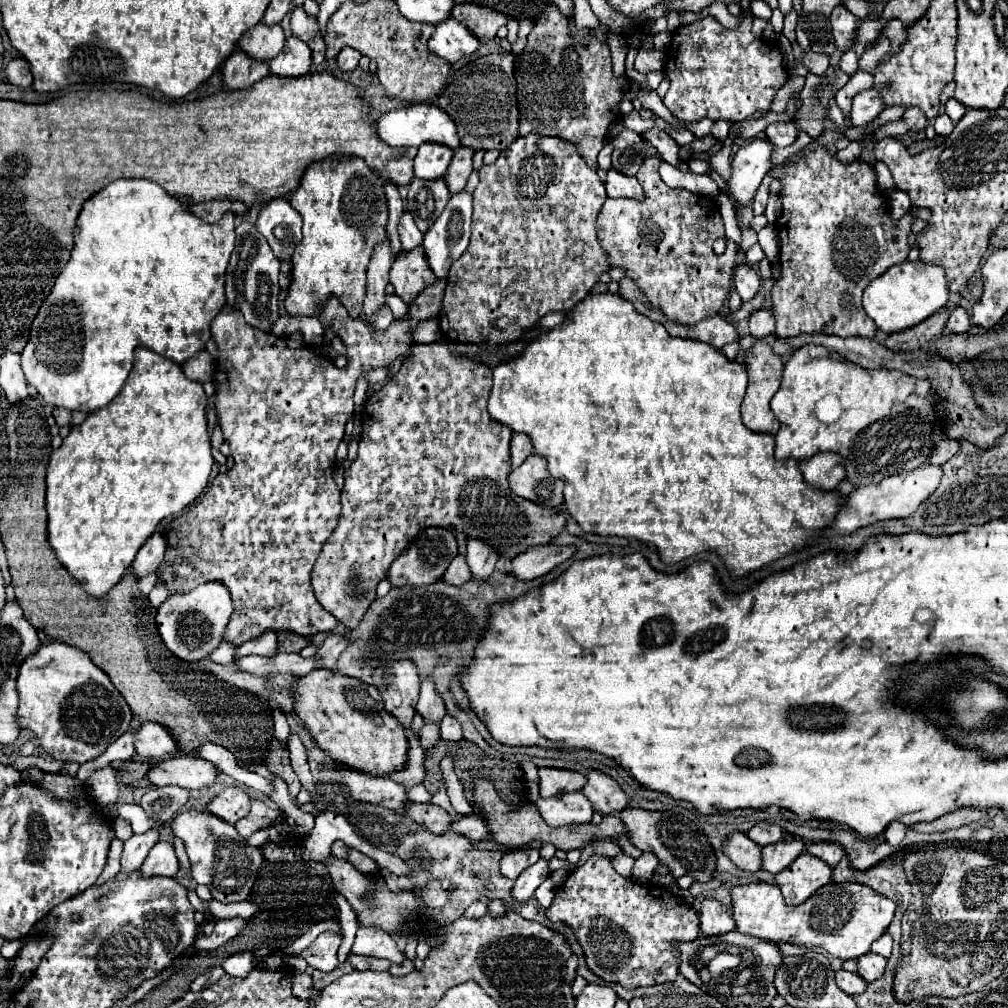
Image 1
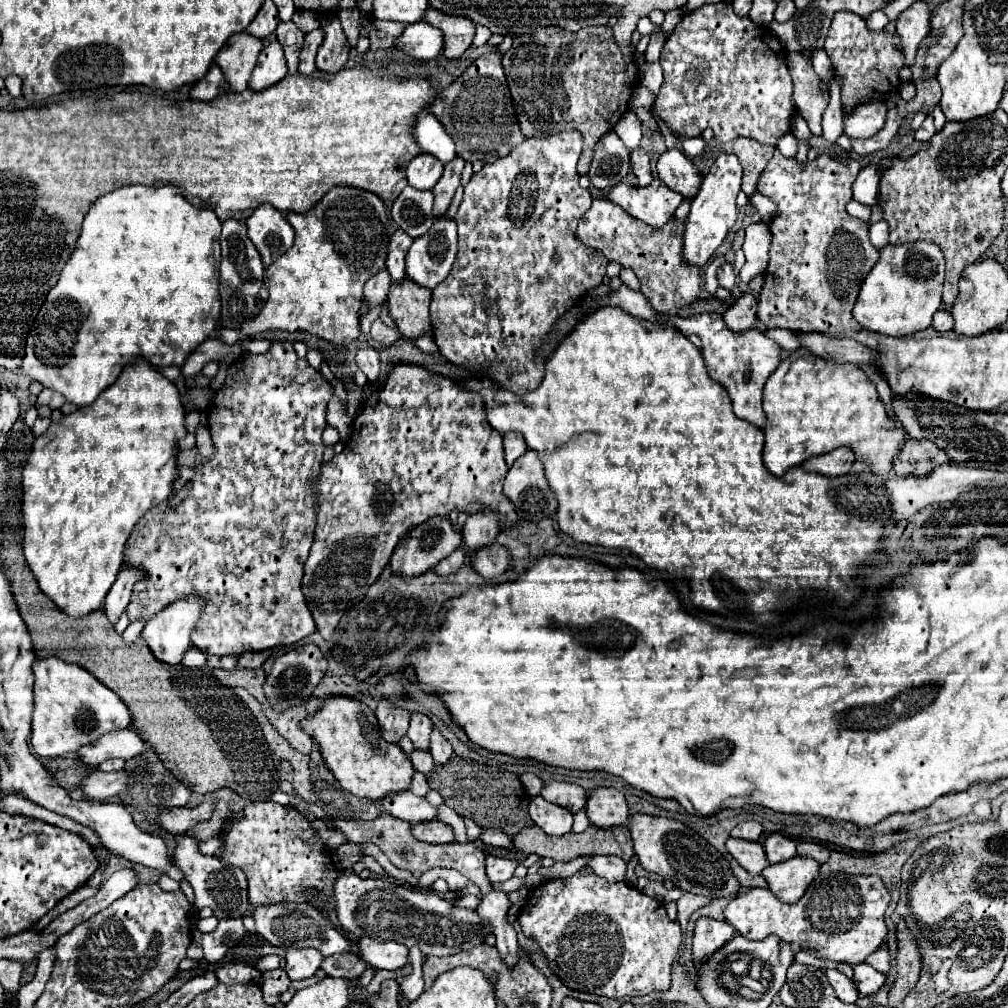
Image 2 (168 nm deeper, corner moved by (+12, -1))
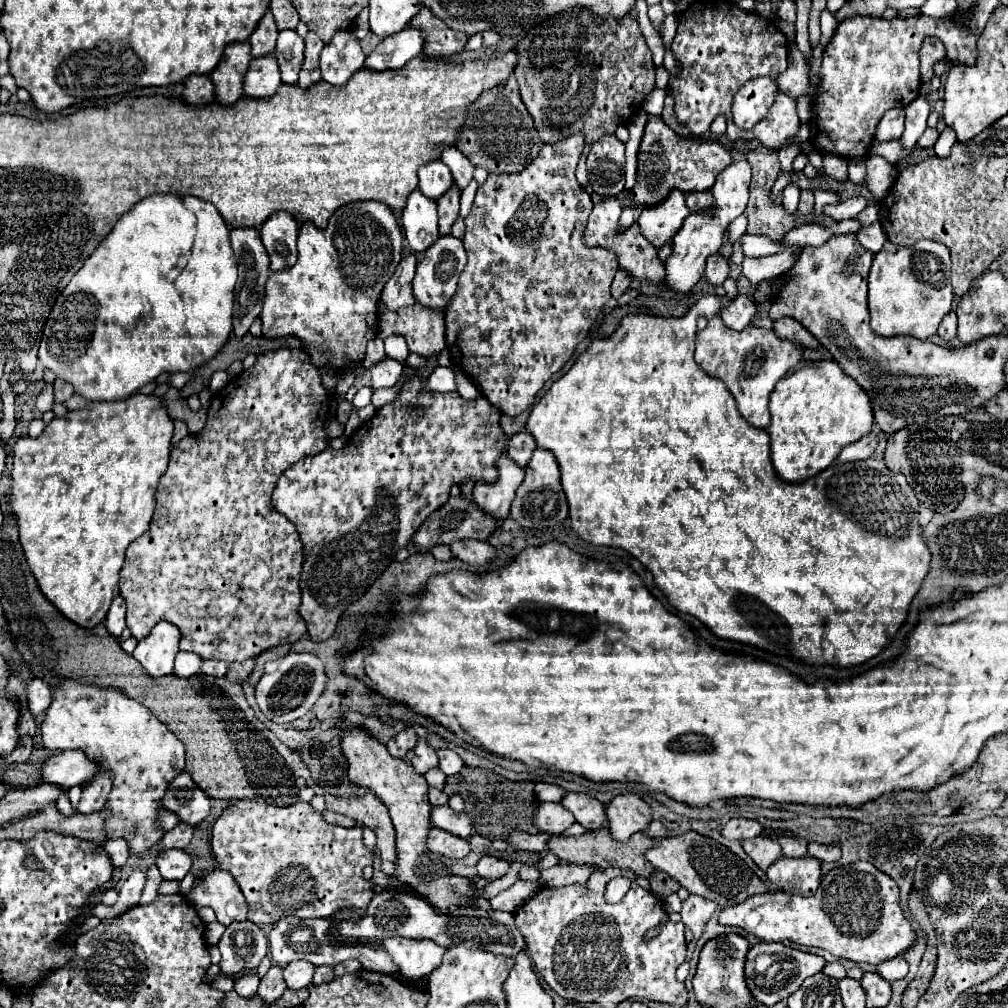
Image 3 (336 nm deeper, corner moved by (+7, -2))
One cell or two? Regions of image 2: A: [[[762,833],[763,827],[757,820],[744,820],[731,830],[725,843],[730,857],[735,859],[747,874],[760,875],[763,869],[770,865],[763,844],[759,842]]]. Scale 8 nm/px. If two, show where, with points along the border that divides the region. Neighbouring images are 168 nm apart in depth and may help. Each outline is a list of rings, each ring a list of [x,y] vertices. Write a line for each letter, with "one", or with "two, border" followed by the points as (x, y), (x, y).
A: two, border (729, 836), (744, 838), (758, 842)

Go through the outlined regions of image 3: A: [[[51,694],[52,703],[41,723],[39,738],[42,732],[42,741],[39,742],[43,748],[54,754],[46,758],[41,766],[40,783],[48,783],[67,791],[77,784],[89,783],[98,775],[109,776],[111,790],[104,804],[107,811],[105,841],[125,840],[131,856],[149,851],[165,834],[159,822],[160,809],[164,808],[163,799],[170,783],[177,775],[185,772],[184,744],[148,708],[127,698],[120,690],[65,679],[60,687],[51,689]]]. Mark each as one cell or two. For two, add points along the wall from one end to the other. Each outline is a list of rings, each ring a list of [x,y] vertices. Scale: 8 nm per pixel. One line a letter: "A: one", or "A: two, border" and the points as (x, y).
A: two, border (54, 753), (66, 749), (80, 749), (90, 758), (97, 768), (84, 782)

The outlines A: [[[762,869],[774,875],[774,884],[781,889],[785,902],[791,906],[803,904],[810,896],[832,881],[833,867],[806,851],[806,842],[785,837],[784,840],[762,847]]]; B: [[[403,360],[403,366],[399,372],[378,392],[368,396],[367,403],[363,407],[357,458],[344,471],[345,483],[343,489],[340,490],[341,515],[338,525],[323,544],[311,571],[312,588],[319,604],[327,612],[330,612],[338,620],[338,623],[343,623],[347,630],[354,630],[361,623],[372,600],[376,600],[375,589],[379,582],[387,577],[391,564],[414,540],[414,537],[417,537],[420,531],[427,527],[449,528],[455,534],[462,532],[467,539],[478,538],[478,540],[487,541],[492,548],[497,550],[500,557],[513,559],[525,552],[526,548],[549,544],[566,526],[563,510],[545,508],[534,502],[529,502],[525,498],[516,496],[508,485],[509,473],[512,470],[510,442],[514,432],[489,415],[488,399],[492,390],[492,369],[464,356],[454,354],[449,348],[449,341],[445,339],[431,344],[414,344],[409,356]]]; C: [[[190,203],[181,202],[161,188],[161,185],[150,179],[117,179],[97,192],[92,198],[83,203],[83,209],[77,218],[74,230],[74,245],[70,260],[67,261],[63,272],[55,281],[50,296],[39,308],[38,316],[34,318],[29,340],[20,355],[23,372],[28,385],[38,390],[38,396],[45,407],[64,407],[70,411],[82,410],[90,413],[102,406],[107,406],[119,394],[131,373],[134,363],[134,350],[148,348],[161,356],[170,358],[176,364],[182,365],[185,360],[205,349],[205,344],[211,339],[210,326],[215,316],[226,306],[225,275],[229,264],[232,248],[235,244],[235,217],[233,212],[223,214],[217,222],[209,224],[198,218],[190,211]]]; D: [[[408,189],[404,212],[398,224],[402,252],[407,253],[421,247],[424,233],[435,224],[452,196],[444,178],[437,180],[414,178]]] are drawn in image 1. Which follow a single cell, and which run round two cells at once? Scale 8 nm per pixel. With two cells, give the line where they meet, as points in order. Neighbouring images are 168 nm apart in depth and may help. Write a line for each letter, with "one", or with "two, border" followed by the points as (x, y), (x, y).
A: two, border (806, 851), (803, 851), (774, 875)
B: one
C: one
D: two, border (404, 211), (406, 210), (412, 216), (414, 223), (423, 233)

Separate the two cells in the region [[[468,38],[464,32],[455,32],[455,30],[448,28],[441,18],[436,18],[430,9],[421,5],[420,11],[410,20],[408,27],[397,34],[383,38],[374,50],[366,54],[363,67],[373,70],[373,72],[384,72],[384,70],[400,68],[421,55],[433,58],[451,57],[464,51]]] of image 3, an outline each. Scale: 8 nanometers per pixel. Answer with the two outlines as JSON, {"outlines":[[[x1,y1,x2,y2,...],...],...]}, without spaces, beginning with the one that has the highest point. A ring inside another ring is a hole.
{"outlines":[[[423,5,416,16,410,20,408,27,423,31,425,57,451,57,462,53,469,38,464,32,455,32,448,28,441,18,436,18,431,10]],[[406,27,397,34,383,38,374,50,366,54,363,67,373,72,395,70,423,55,423,47,423,31]]]}

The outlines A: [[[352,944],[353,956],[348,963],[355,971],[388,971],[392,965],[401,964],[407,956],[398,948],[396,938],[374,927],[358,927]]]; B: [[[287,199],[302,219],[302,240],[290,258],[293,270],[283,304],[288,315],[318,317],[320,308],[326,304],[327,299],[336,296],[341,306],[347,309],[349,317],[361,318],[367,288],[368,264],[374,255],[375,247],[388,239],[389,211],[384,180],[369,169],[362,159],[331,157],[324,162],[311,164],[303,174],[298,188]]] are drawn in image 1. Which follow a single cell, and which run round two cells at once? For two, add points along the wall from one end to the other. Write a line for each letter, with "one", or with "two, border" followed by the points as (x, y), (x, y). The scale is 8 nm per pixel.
A: two, border (355, 954), (384, 958), (392, 964)
B: one

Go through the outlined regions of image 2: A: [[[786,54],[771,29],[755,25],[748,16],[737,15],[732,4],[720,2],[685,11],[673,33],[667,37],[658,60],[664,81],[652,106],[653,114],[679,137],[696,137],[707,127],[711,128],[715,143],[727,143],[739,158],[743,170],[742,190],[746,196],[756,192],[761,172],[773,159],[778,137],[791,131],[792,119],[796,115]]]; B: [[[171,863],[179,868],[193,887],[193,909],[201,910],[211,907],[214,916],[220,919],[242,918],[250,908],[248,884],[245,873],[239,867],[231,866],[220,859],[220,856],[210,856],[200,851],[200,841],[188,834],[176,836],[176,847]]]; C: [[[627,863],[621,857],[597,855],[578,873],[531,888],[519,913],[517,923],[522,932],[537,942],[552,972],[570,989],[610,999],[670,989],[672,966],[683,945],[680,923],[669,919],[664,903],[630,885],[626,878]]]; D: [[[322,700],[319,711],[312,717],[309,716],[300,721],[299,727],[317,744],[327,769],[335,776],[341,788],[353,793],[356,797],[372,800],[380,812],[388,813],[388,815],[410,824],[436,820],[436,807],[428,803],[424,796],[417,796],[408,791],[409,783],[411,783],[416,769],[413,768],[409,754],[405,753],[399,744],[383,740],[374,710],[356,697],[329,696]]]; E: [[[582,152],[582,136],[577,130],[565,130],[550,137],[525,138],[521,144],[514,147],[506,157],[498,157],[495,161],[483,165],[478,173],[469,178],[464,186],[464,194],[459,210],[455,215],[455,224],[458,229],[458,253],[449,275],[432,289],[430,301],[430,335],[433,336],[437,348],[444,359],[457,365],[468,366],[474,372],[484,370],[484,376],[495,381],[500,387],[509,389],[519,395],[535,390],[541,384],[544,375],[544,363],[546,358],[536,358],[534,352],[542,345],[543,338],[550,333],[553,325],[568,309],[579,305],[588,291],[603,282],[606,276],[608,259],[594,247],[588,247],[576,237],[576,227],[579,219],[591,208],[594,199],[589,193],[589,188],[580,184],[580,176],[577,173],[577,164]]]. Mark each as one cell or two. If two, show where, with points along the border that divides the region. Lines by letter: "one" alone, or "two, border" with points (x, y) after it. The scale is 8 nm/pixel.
A: two, border (730, 145), (739, 136), (749, 136), (760, 143), (773, 144), (775, 146)
B: one
C: two, border (584, 867), (610, 882), (627, 882)
D: two, border (407, 790), (393, 791), (373, 801)
E: one

